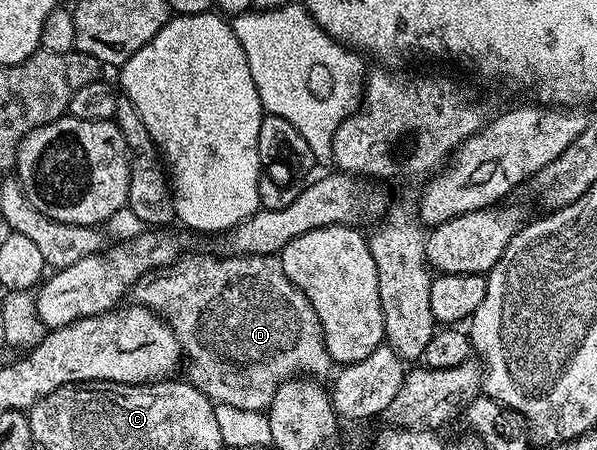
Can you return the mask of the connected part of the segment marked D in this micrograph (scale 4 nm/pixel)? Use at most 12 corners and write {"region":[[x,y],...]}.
{"region":[[183,252],[132,287],[215,405],[331,376],[281,256]]}

